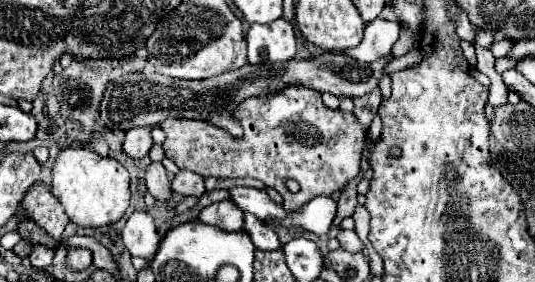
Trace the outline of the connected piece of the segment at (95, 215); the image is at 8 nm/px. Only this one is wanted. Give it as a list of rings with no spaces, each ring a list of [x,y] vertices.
[[[89,147],[63,149],[53,163],[51,193],[63,205],[69,221],[79,227],[105,227],[117,223],[129,207],[129,173],[111,157],[101,157]]]

